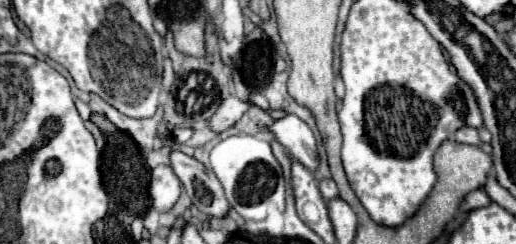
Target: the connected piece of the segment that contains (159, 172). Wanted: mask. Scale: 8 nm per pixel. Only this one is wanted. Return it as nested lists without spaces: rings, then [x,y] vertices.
[[[157,166],[151,172],[151,186],[149,186],[151,202],[159,212],[167,212],[181,194],[181,182],[173,174],[171,166]]]

